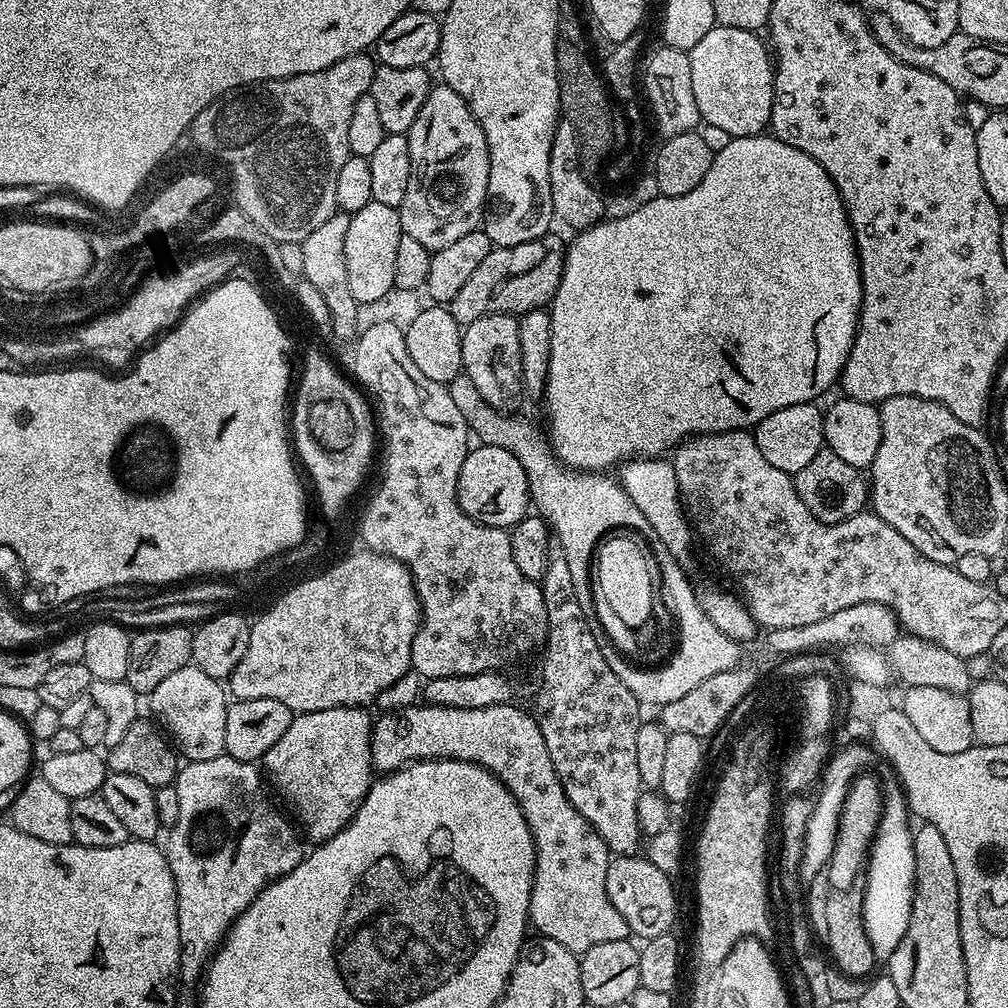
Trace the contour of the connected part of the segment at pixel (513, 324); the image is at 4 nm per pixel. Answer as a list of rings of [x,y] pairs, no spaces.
[[[499,312],[498,314],[486,314],[474,322],[463,325],[461,331],[461,362],[463,364],[463,375],[467,383],[482,394],[482,398],[495,412],[501,414],[512,414],[517,411],[520,399],[525,399],[526,393],[524,383],[520,375],[522,374],[522,362],[520,361],[520,347],[518,346],[518,326],[520,325],[517,317]]]

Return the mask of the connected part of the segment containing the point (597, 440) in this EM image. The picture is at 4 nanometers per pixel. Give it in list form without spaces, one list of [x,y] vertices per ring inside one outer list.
[[[771,134],[758,136],[738,136],[732,139],[726,150],[715,153],[710,162],[710,170],[706,170],[706,178],[690,190],[690,194],[681,196],[666,196],[661,194],[653,201],[645,204],[637,203],[633,212],[625,216],[605,218],[599,224],[591,224],[586,229],[577,231],[576,236],[567,245],[564,254],[564,269],[560,279],[560,290],[552,296],[551,307],[560,308],[560,312],[553,311],[552,337],[550,338],[550,370],[548,381],[544,387],[542,403],[548,411],[548,424],[546,423],[546,435],[552,450],[563,464],[570,468],[579,468],[581,472],[604,472],[615,469],[633,458],[660,458],[671,453],[685,438],[691,438],[706,432],[739,432],[741,430],[755,429],[762,418],[774,414],[774,410],[786,410],[786,406],[798,406],[799,404],[810,404],[819,401],[823,392],[828,392],[840,379],[840,371],[844,369],[846,358],[850,354],[850,346],[856,337],[856,324],[860,320],[860,303],[862,302],[862,278],[860,277],[860,254],[856,250],[856,239],[852,233],[852,227],[848,221],[848,215],[844,209],[844,203],[840,197],[839,190],[834,186],[830,174],[826,174],[824,167],[818,163],[813,156],[798,150],[794,146],[786,146],[786,142],[776,139]]]

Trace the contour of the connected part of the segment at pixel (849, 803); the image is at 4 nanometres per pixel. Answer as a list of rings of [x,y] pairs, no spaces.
[[[871,774],[857,776],[842,802],[840,821],[836,827],[836,841],[826,869],[829,889],[846,890],[854,883],[854,878],[858,878],[865,871],[883,813],[884,793],[880,790],[880,781]]]

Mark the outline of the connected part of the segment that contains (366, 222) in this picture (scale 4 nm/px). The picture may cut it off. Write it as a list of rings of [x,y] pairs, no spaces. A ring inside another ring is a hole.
[[[371,200],[362,210],[350,215],[350,230],[346,230],[346,279],[357,304],[376,304],[388,291],[396,288],[394,261],[398,242],[404,235],[397,209],[382,206],[382,202]]]

